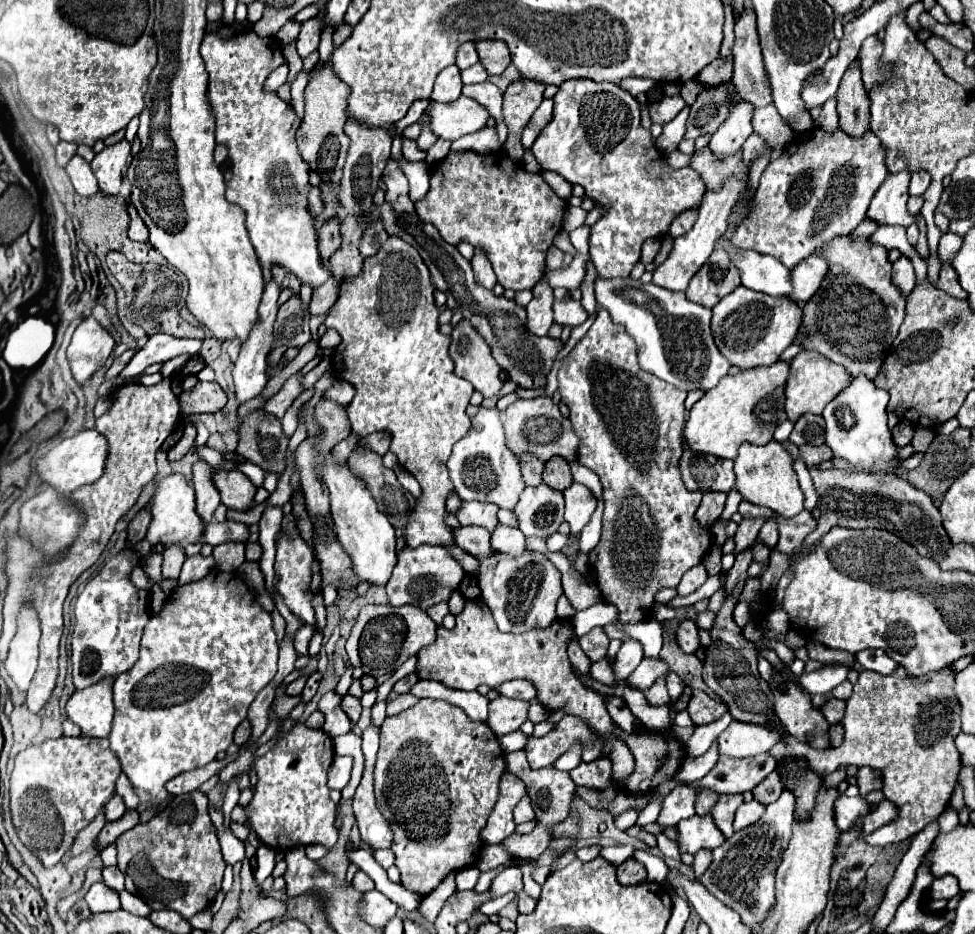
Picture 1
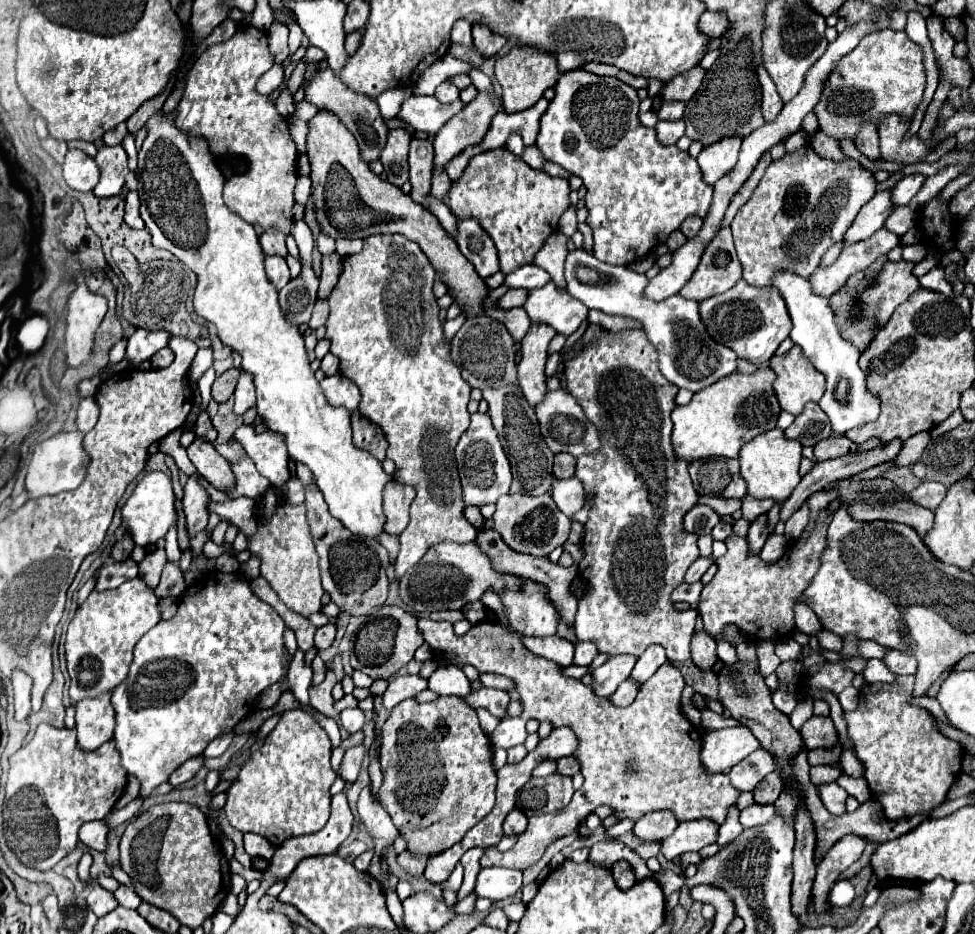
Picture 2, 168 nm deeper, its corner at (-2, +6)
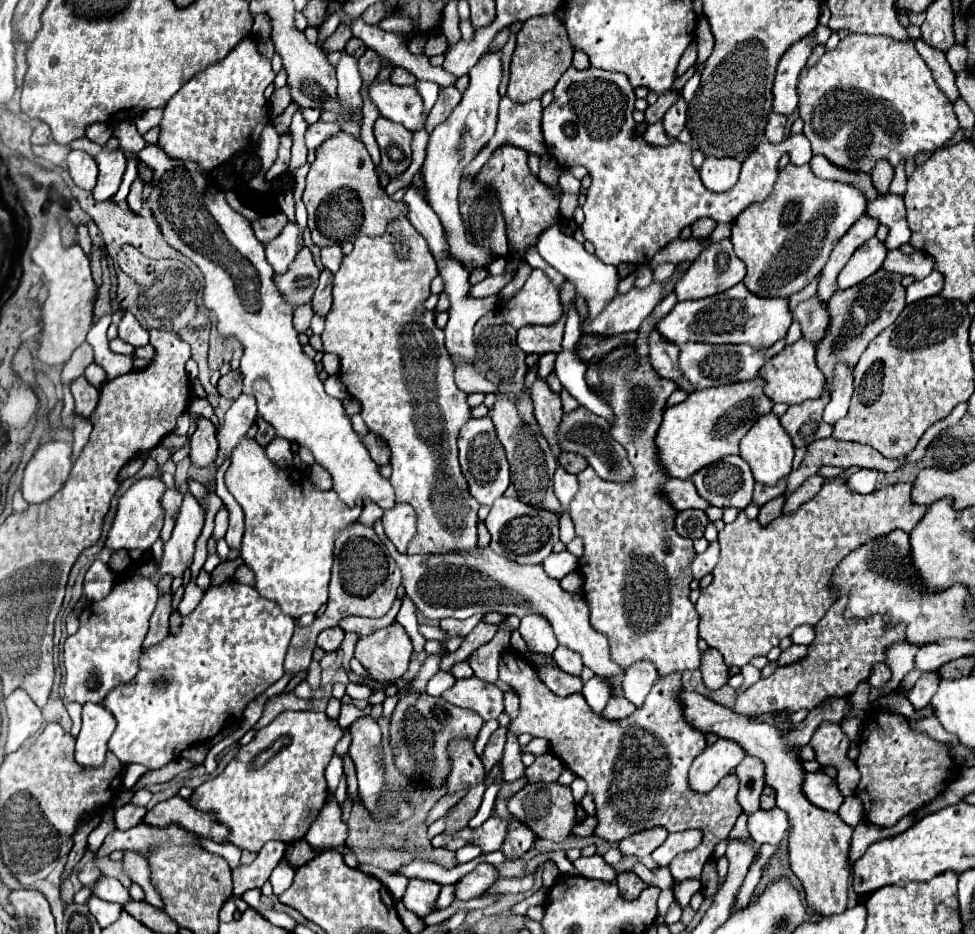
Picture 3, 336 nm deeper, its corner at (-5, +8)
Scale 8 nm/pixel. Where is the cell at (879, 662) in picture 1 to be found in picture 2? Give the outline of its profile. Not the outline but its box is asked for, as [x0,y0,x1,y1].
[883,649,917,675]

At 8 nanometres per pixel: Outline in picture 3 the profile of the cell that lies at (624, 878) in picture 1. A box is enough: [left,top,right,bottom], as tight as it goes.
[616,873,648,899]

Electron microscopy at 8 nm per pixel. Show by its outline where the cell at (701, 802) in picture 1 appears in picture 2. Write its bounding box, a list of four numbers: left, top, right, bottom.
[419,617,739,871]

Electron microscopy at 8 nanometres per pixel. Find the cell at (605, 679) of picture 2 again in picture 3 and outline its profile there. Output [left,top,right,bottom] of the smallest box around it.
[582,677,610,713]

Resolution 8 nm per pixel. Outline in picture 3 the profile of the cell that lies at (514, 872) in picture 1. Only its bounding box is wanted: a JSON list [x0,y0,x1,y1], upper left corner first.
[454,863,498,901]

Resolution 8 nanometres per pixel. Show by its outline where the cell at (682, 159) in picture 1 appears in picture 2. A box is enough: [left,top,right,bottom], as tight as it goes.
[697,137,741,185]

